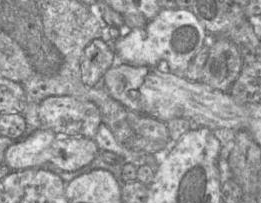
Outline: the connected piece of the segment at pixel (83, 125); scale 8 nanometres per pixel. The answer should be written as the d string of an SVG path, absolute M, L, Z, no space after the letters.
M49 96L38 106L41 127L52 130L58 136L83 136L94 139L102 123L98 107L90 101L73 96Z

